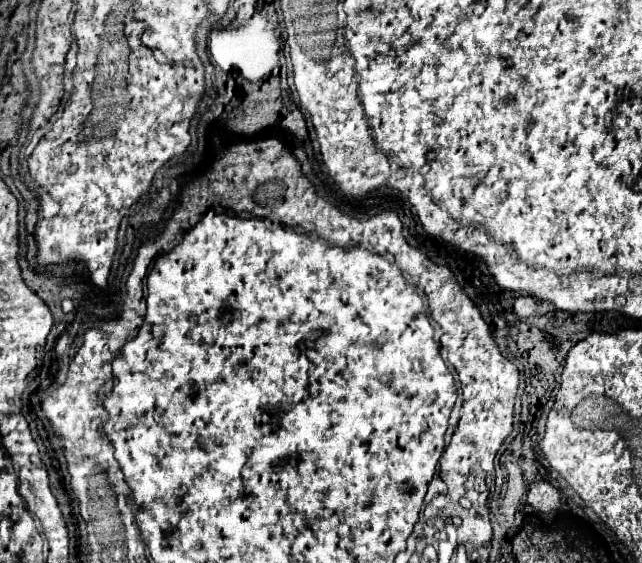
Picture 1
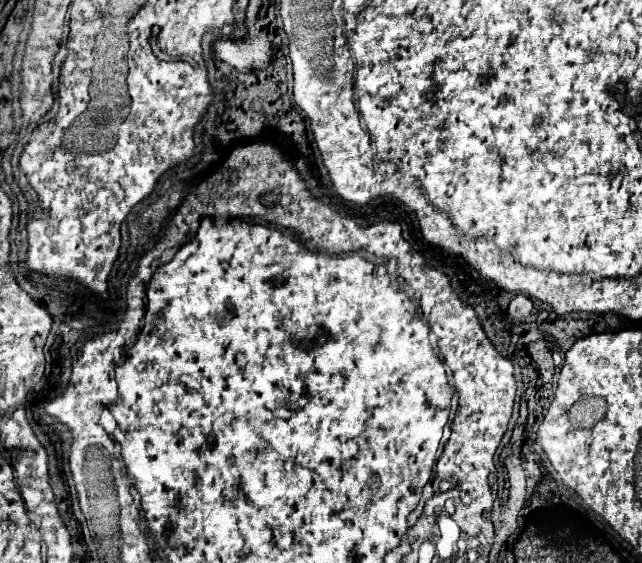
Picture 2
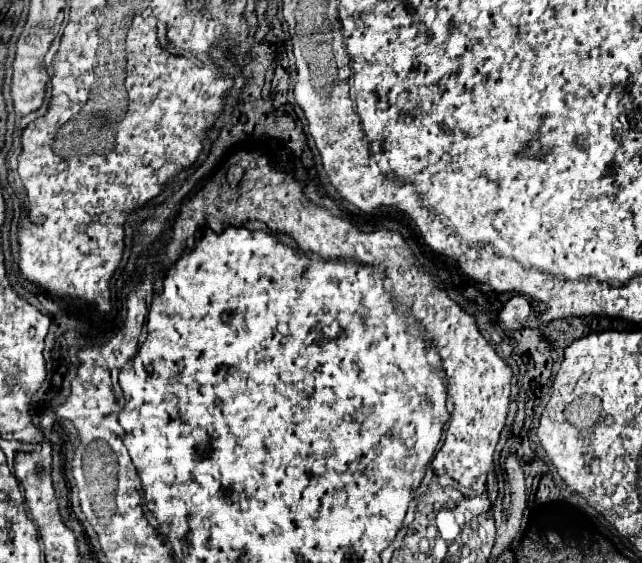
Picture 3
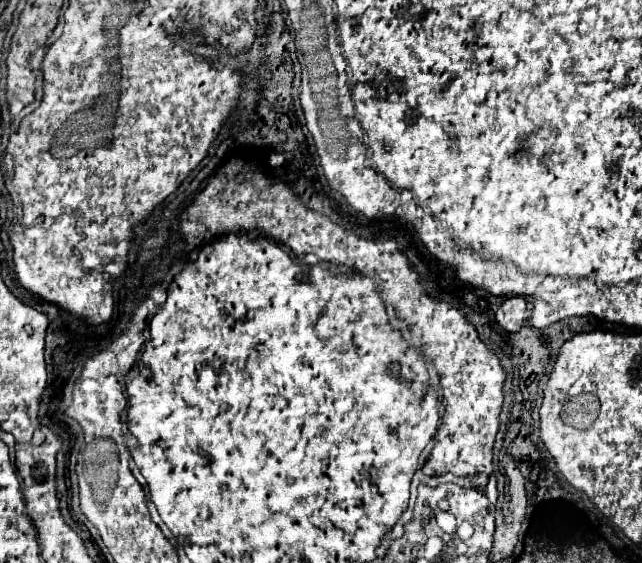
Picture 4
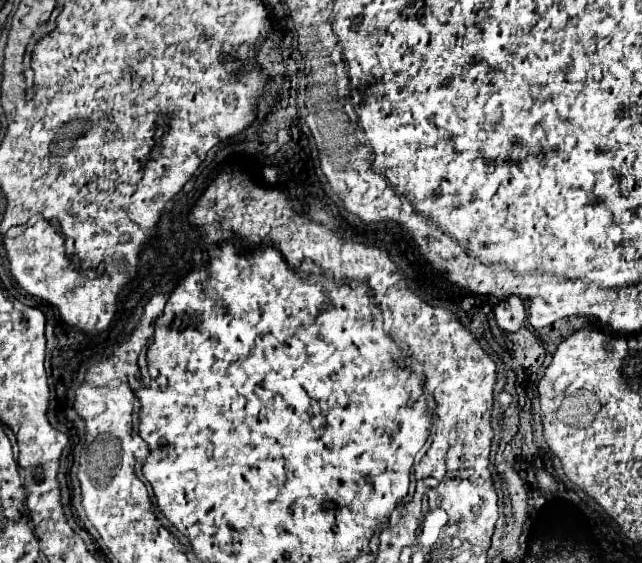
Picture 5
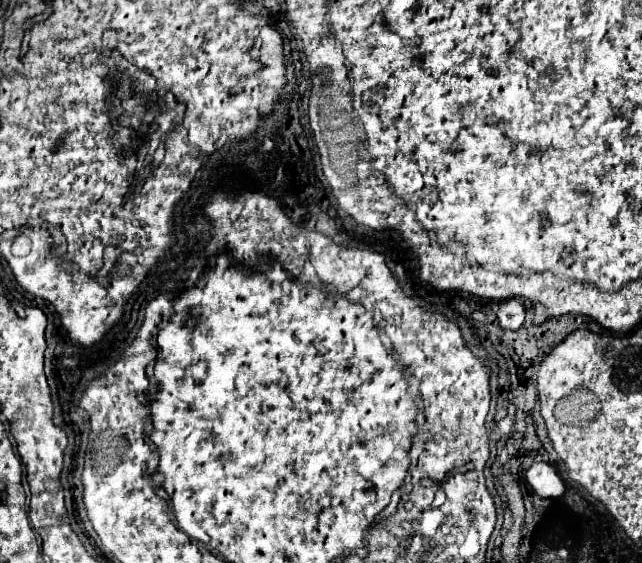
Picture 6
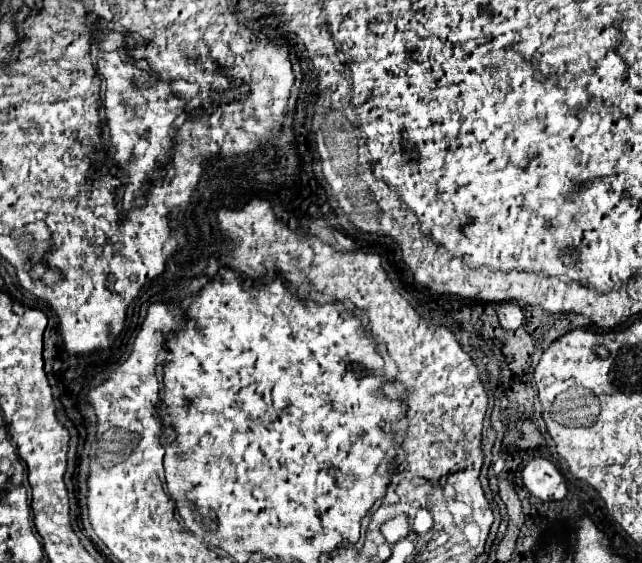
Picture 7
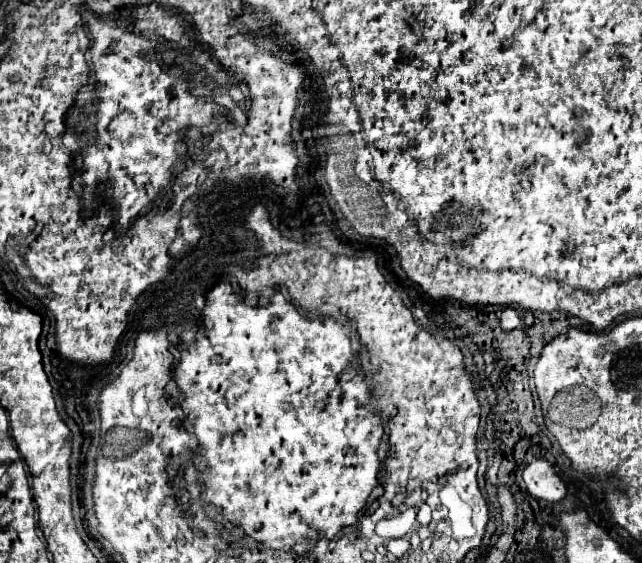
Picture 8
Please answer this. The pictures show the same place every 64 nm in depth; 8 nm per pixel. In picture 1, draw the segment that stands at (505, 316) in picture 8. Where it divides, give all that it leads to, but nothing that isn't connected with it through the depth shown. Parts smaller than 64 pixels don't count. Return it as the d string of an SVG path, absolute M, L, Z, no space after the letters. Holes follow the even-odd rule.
M520 296L514 304L514 312L520 316L520 318L528 318L536 312L536 300L532 296Z

